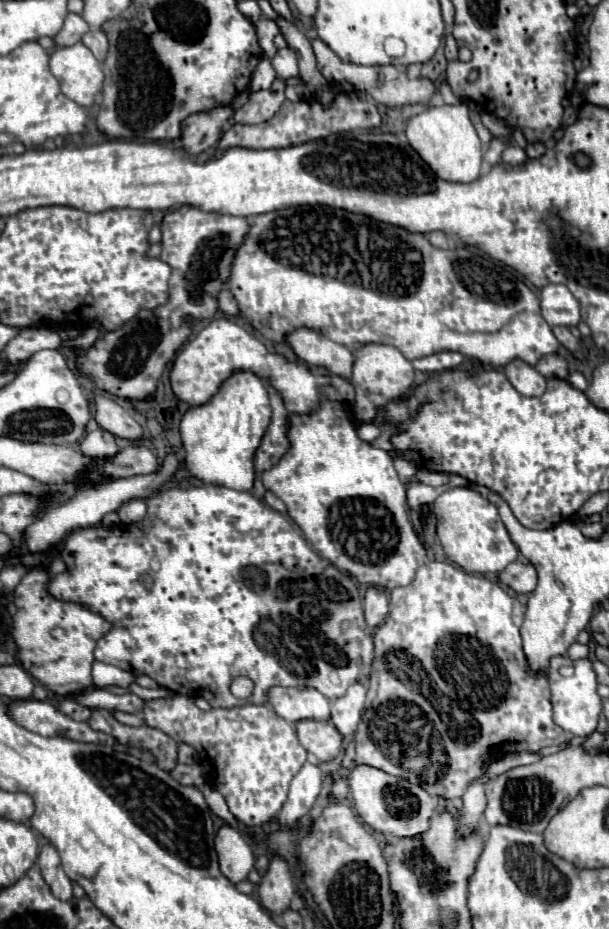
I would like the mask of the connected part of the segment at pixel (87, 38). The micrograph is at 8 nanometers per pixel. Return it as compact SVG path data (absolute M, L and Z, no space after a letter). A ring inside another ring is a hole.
M92 28L88 34L84 34L82 44L92 50L92 54L96 56L98 62L104 62L106 52L108 52L108 38L100 28Z

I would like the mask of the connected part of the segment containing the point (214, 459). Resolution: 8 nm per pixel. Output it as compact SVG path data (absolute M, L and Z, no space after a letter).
M238 370L226 378L210 402L190 408L180 424L180 434L186 450L186 468L202 482L220 484L232 490L252 490L254 474L252 452L270 424L270 402L264 380L250 372Z

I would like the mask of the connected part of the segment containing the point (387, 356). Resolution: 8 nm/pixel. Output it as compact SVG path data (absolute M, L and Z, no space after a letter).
M368 344L360 350L356 350L356 368L354 368L350 382L356 390L356 398L354 398L354 406L352 406L354 416L362 422L372 422L378 414L378 408L382 408L384 404L388 404L392 400L398 400L410 392L410 384L414 384L414 368L412 368L410 360L406 360L400 354L400 350L396 350L394 346Z

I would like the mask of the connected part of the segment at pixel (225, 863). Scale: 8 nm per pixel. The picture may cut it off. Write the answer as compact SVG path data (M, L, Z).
M224 824L216 832L214 844L220 860L220 870L224 872L224 876L228 876L228 880L232 880L234 884L246 880L248 872L254 866L254 854L248 842L242 838L242 834L232 826Z

